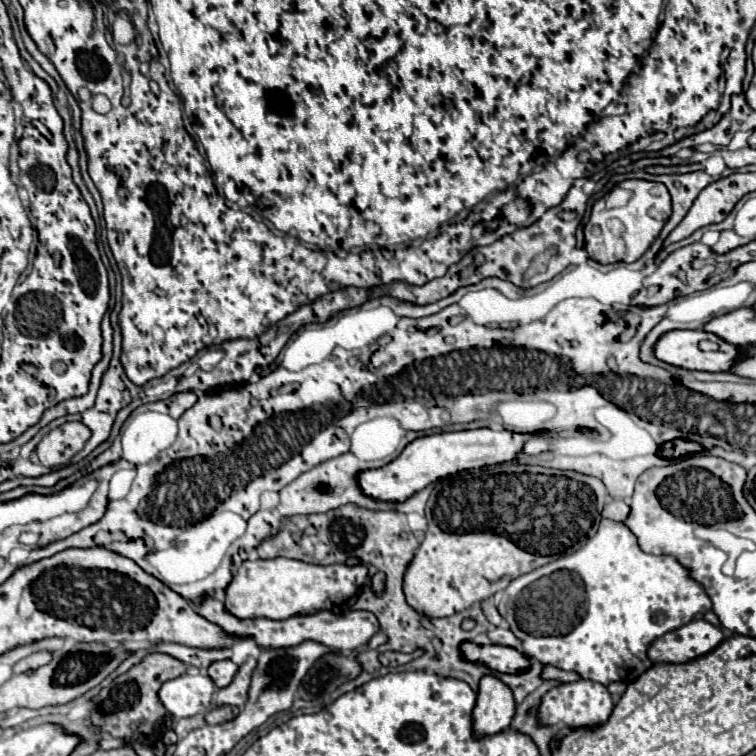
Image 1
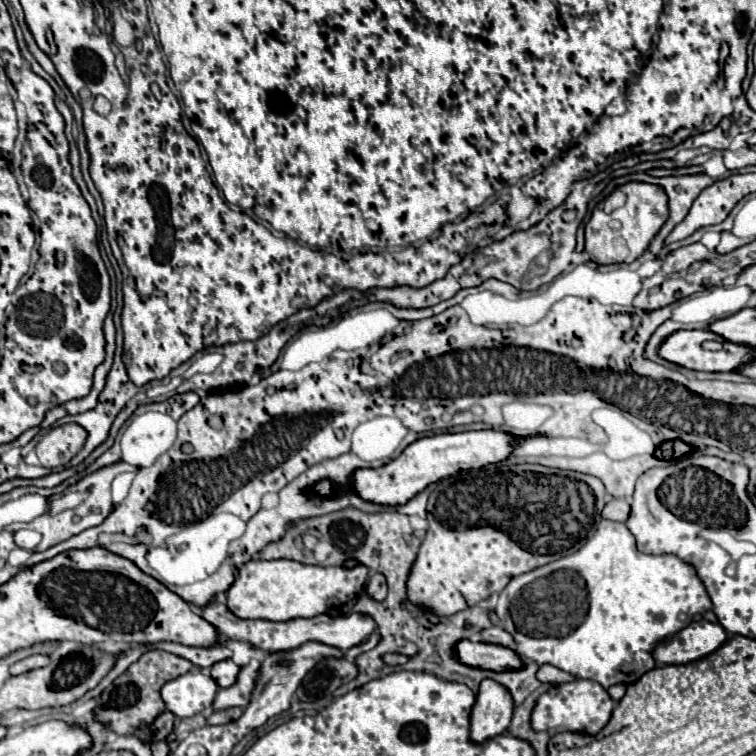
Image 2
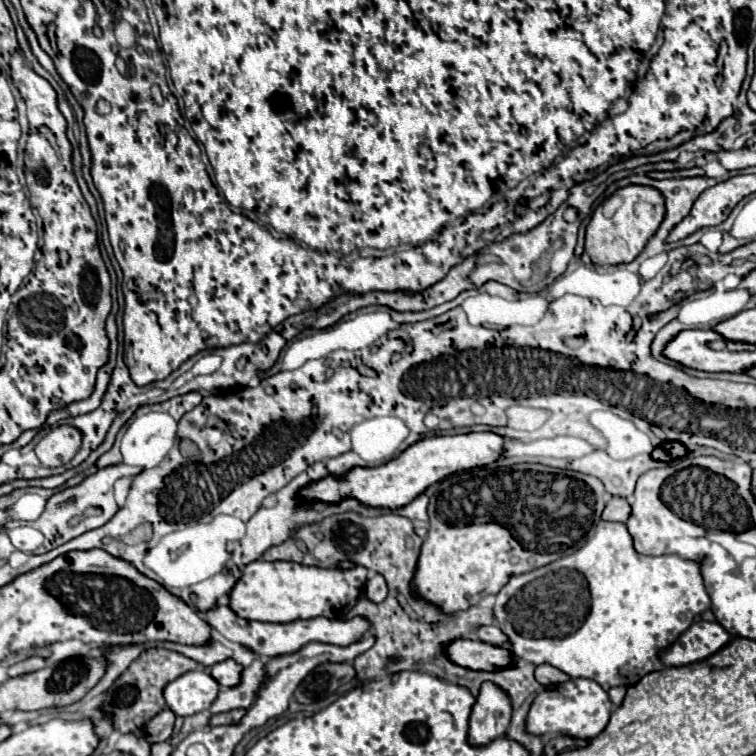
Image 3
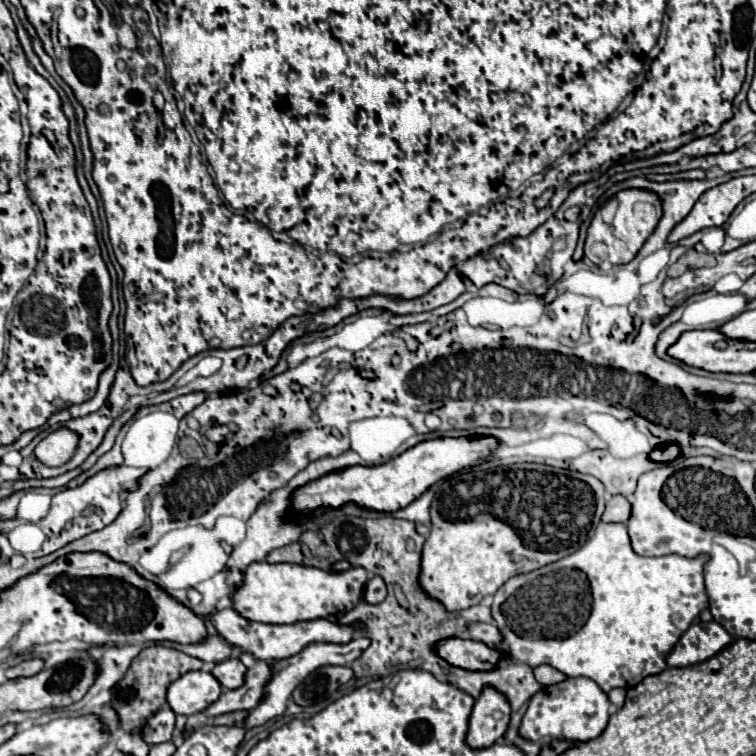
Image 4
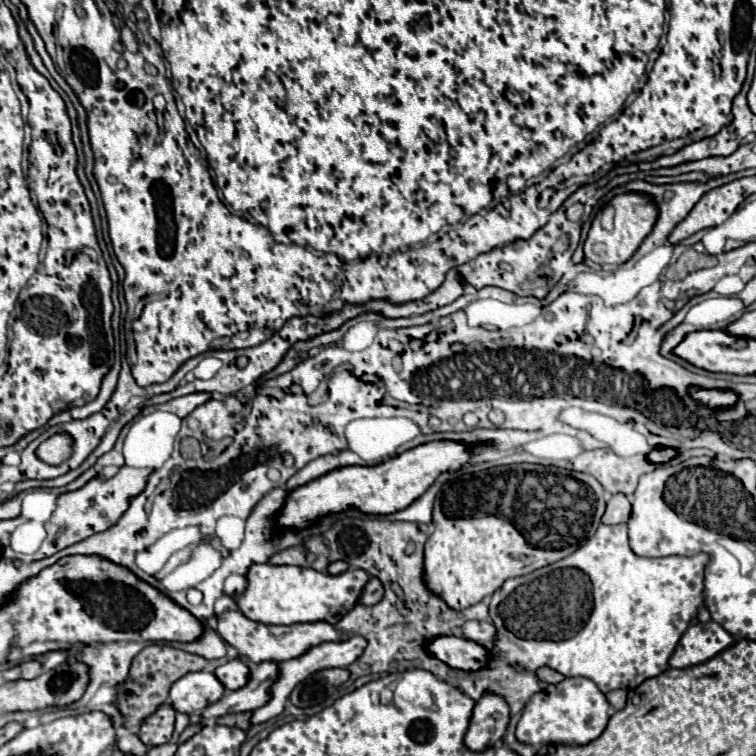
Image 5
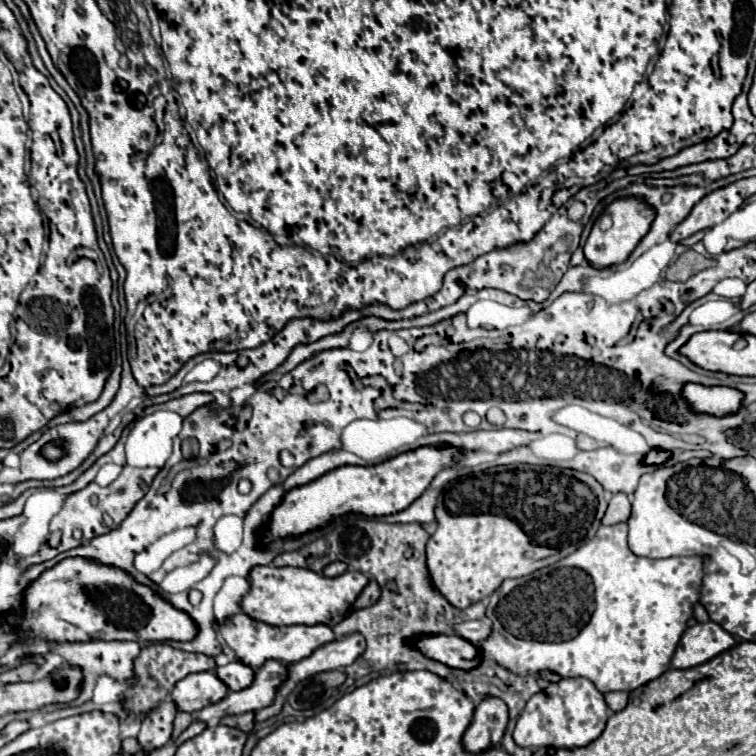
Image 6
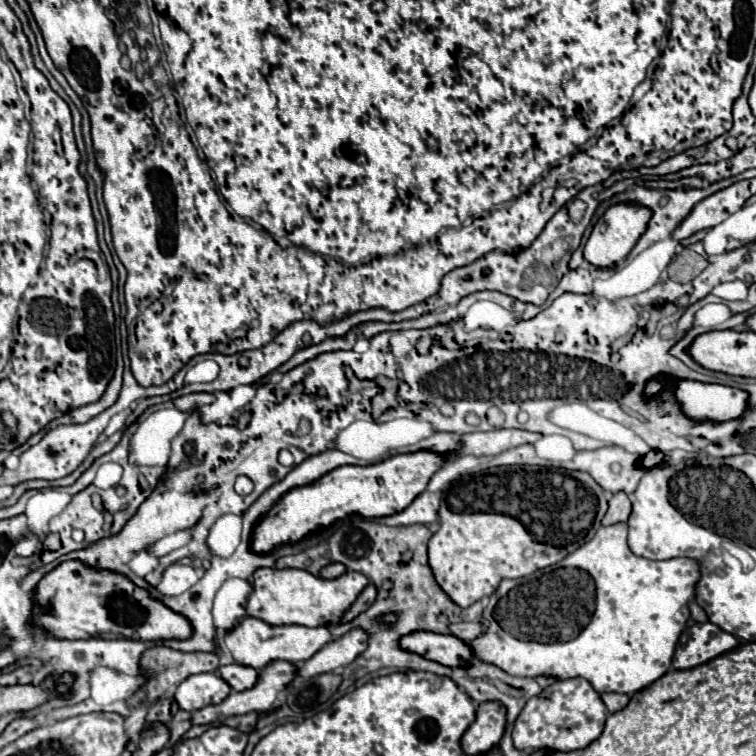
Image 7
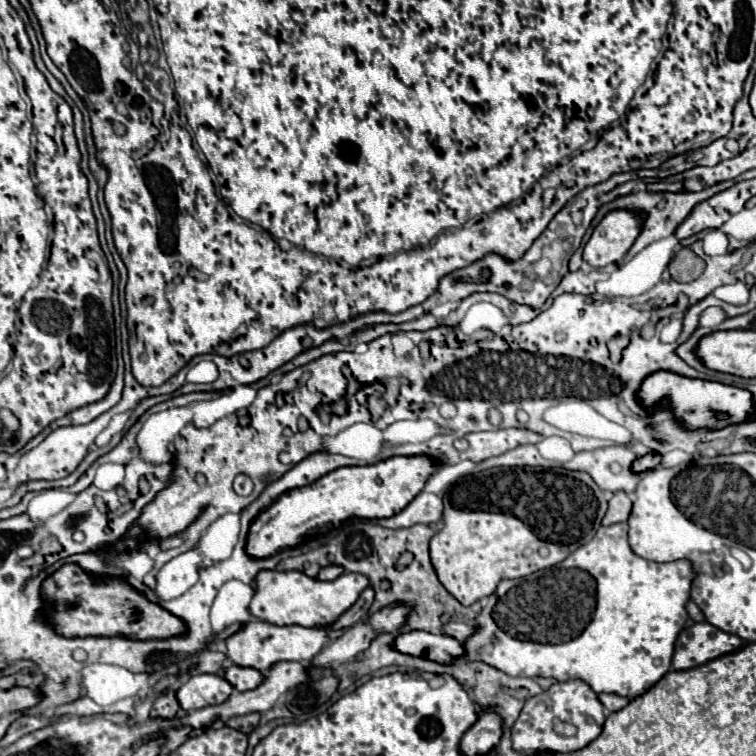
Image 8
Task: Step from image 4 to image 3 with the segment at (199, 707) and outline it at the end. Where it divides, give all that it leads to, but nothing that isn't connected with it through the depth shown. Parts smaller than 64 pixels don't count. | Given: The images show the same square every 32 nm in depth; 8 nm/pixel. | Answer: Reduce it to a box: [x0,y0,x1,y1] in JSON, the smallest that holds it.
[164,670,220,718]

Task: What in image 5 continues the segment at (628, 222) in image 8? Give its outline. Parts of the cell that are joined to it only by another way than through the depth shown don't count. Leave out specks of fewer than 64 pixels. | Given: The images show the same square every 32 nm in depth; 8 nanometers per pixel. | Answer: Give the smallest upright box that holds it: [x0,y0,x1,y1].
[584,192,658,264]

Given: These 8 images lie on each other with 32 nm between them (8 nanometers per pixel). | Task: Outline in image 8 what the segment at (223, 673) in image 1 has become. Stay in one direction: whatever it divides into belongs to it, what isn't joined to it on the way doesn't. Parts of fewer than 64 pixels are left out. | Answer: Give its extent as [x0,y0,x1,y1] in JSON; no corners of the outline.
[222,666,262,692]

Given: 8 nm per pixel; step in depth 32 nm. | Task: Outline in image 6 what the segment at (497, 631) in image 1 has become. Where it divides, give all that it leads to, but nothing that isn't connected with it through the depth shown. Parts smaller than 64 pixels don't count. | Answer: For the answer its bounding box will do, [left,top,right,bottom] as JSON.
[456,618,492,644]

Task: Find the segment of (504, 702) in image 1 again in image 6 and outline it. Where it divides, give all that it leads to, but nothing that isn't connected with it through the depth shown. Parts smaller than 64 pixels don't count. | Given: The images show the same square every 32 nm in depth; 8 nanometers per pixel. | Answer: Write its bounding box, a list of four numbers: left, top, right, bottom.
[464,698,508,752]

